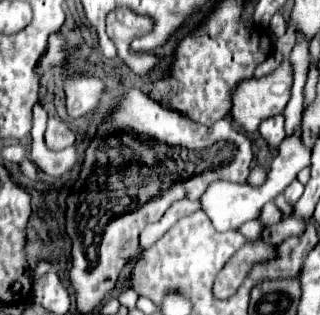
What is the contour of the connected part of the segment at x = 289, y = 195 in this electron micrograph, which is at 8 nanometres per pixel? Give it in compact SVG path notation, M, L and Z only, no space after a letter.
M294 180L294 182L284 190L284 198L286 198L286 202L290 202L290 204L294 206L294 202L298 202L298 198L302 196L302 192L304 192L304 186L302 186L298 180Z

